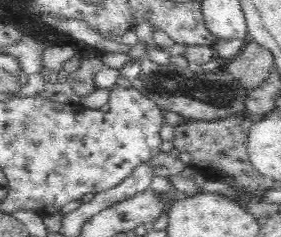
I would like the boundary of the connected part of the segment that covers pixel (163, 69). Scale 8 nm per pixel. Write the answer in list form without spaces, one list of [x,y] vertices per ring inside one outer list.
[[[140,43],[129,50],[131,56],[135,50],[139,50],[137,62],[140,65],[140,73],[133,86],[149,97],[149,100],[155,100],[164,110],[181,114],[193,121],[216,121],[246,110],[244,102],[251,90],[241,88],[239,83],[233,81],[233,78],[224,71],[207,72],[201,69],[191,71],[189,67],[157,64],[147,52],[143,54],[143,46]]]

